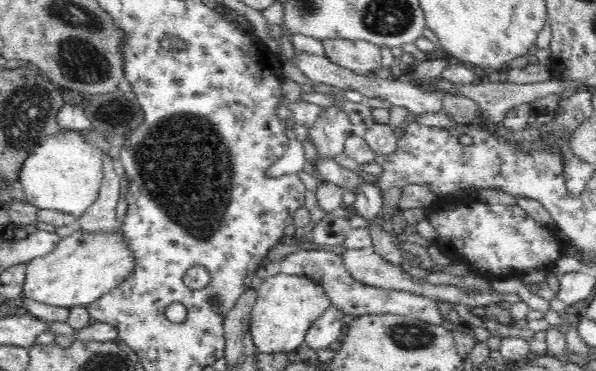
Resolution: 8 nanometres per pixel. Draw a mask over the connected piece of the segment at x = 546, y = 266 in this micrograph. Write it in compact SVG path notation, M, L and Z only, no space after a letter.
M451 195L440 197L429 206L426 210L426 219L438 234L435 244L442 254L456 262L469 265L477 273L482 273L497 282L505 278L522 276L532 268L550 272L562 256L556 236L517 204L487 204L471 196L455 198Z

